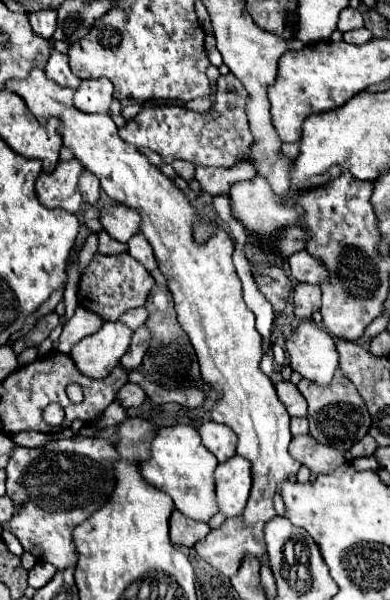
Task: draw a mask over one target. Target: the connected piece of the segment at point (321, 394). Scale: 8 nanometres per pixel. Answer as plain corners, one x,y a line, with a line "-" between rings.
339,368
335,372
335,378
331,380
331,384
327,384
327,386
319,386
319,384
303,378
297,384
297,388
309,404
309,410
307,410
309,434
317,442
345,452
367,434
369,424
371,424
367,406
365,406
363,398
359,396
359,390
355,388
355,384
347,376
343,376
343,372

